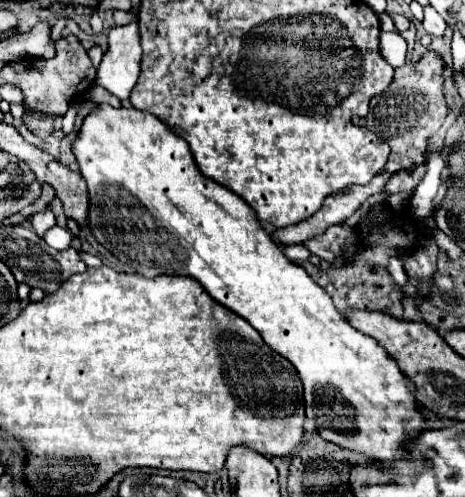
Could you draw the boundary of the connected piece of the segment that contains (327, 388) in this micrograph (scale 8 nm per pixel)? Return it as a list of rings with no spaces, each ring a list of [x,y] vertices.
[[[103,103],[83,119],[71,149],[89,189],[87,225],[107,251],[143,277],[193,277],[217,303],[241,315],[275,353],[289,359],[299,371],[307,417],[315,421],[323,439],[375,459],[407,455],[405,441],[419,435],[425,425],[415,405],[415,385],[399,371],[393,359],[387,359],[385,349],[375,339],[347,323],[325,289],[303,267],[283,255],[281,247],[267,237],[253,209],[239,195],[197,171],[187,141],[147,111],[115,109]]]

